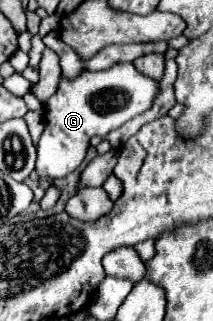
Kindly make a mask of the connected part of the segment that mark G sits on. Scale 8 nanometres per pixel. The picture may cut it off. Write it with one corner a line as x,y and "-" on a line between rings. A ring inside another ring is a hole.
116,63
104,71
82,71
76,79
62,79
58,91
46,103
46,127
36,143
38,177
66,177
78,169
82,153
94,135
104,137
132,117
152,107
158,81
142,75
132,63
-
76,163
76,165
66,165

